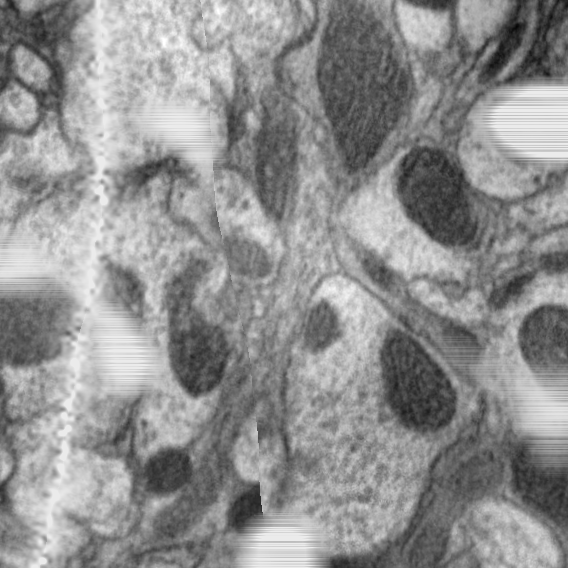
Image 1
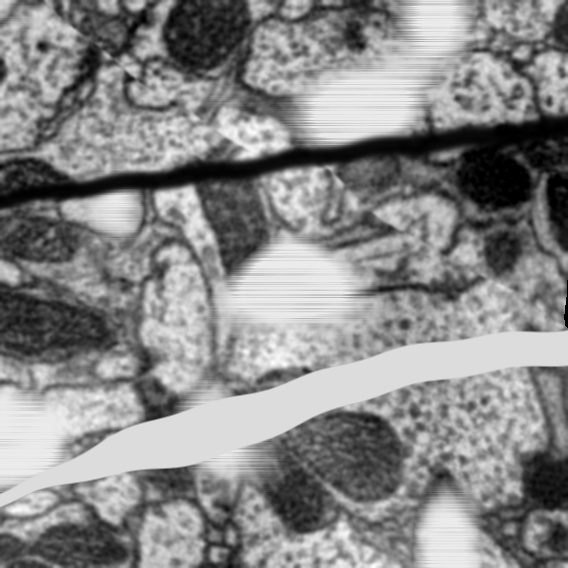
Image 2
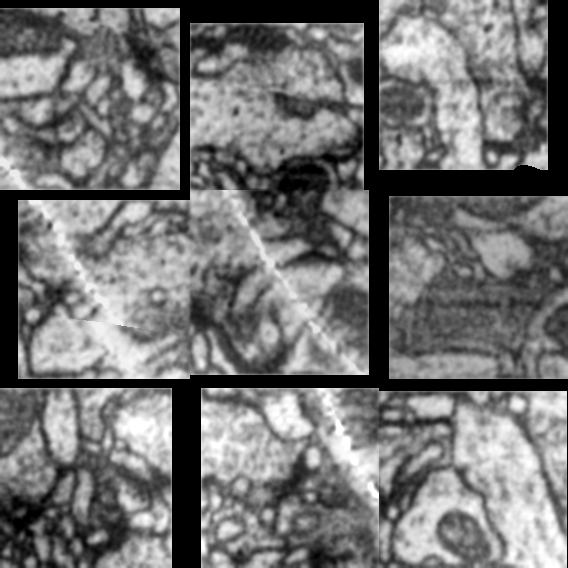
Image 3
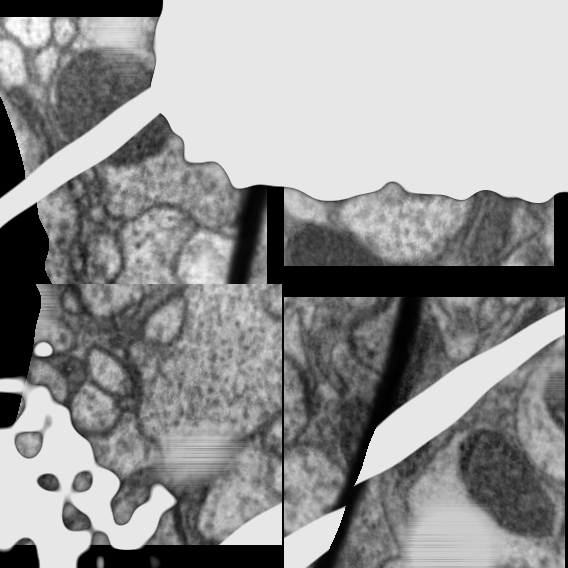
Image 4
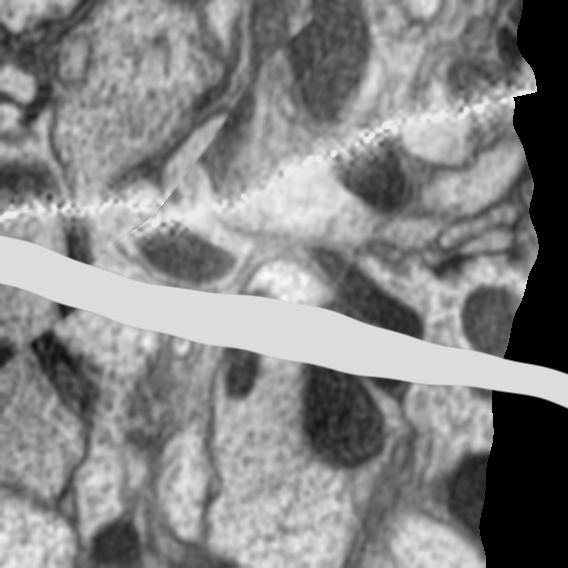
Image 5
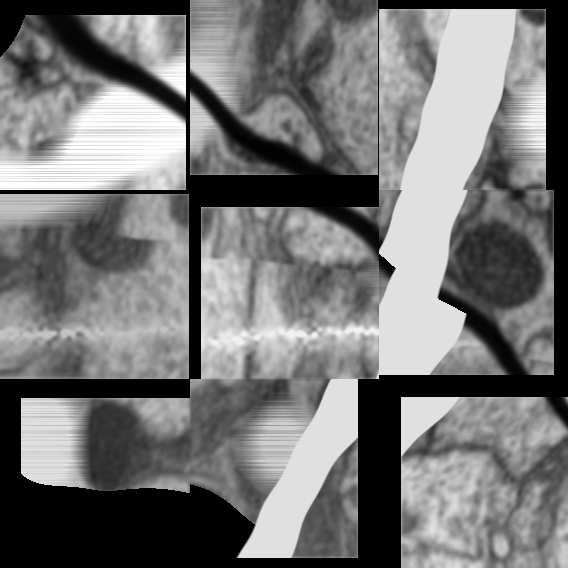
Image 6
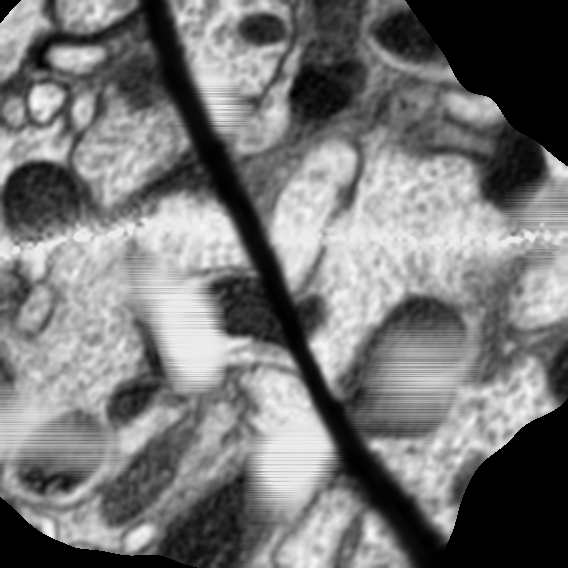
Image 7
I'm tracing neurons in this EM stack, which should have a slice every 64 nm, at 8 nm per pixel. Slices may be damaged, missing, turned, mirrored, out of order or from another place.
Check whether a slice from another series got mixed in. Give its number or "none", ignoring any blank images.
3

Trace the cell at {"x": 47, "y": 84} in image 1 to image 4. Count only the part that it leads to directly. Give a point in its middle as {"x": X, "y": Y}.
{"x": 107, "y": 372}

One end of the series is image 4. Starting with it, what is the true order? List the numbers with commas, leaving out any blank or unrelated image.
4, 1, 5, 6, 7, 2

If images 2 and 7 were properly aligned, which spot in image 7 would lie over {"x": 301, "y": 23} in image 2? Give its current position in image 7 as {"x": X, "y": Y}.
{"x": 100, "y": 121}

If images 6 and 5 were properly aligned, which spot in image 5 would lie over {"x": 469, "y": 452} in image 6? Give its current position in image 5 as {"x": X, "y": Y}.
{"x": 15, "y": 493}

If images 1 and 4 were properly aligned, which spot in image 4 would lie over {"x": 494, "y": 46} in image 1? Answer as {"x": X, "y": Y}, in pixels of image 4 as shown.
{"x": 529, "y": 302}

